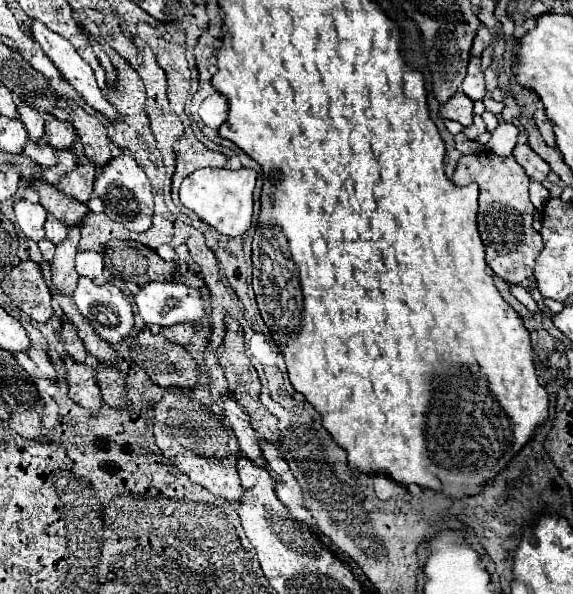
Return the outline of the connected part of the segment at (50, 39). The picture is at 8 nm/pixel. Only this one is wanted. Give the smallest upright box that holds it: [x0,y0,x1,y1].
[30,19,118,121]

